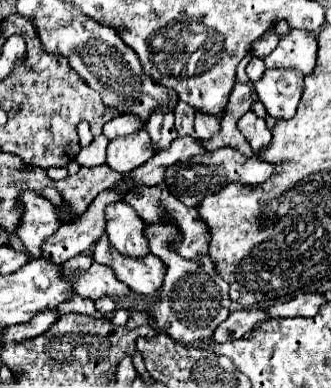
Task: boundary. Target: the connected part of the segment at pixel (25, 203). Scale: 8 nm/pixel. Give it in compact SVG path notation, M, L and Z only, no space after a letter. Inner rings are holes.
M21 190L17 200L23 206L17 236L29 250L31 258L41 258L41 242L45 242L45 238L49 238L61 226L57 222L55 208L49 200L33 190Z

